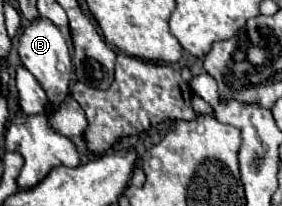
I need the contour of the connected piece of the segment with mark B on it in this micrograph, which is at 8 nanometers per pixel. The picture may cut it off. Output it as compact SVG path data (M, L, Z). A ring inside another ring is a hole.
M34 18L30 22L28 28L24 28L18 36L18 54L22 64L38 78L38 82L42 84L44 92L48 94L48 100L52 104L60 104L64 102L64 98L68 96L68 84L72 78L72 60L70 60L70 50L68 44L62 36L62 32L58 30L58 26L54 26L48 18Z

